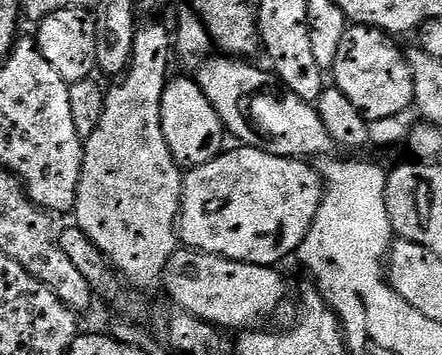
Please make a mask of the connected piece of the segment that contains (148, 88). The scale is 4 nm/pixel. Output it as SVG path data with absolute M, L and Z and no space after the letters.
M145 21L134 33L134 49L129 67L119 81L105 93L103 117L95 125L95 133L84 140L85 156L79 177L76 226L107 257L114 271L133 291L145 293L163 283L167 261L179 249L179 216L181 214L181 188L183 171L171 157L161 124L163 89L170 78L169 51L171 55L171 31L157 21Z

